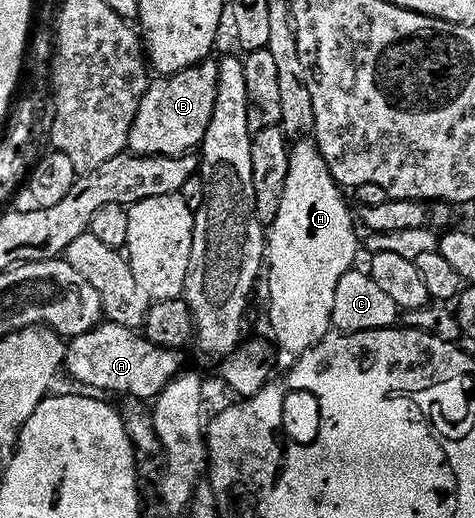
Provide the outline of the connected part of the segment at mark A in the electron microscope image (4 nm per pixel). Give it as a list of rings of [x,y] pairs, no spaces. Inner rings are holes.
[[[101,322],[86,334],[71,337],[67,341],[63,367],[78,383],[88,387],[85,389],[95,390],[100,394],[121,392],[128,396],[124,398],[152,402],[185,367],[180,355],[175,348],[163,348],[150,342],[139,331]]]

